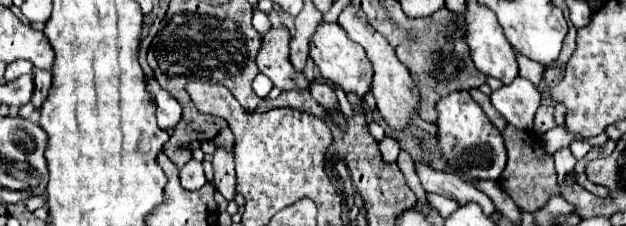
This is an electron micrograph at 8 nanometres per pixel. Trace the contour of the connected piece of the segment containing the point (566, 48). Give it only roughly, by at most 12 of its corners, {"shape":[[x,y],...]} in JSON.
{"shape":[[569,23],[557,67],[565,65],[575,51],[577,29]]}

